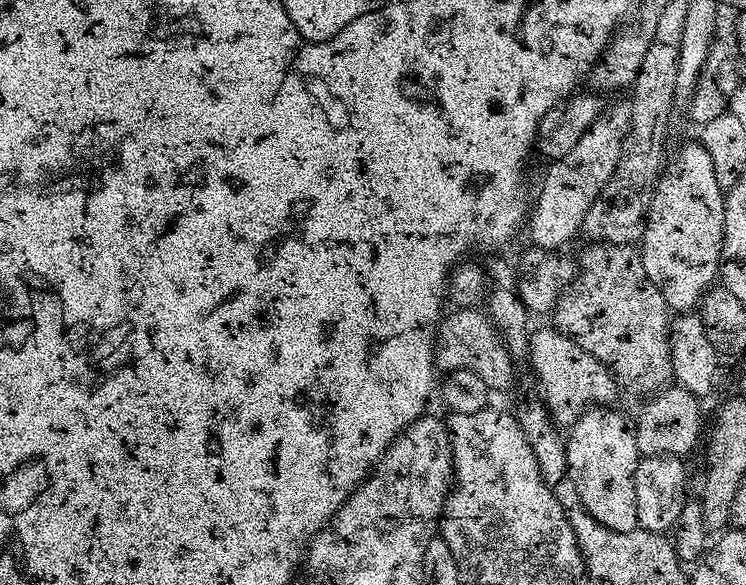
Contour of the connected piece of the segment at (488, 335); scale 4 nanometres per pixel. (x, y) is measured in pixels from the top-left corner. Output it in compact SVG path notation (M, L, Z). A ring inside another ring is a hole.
M457 307L439 321L434 340L434 364L447 374L470 370L482 378L489 390L504 388L512 380L512 356L500 341L501 333L495 323L479 307ZM480 310L480 312L479 312ZM440 328L440 329L439 329ZM500 335L500 336L499 336Z

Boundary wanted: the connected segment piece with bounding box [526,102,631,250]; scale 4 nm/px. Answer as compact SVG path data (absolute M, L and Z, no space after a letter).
M622 102L611 108L612 105L600 113L599 118L582 134L578 146L570 150L570 154L547 165L548 173L544 176L544 185L537 196L535 193L530 219L526 224L526 229L532 235L531 243L535 247L560 250L564 242L581 229L583 216L614 173L623 139L626 138L631 106L628 102Z

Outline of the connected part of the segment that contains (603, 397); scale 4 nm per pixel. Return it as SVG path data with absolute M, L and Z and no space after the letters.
M549 326L549 328L540 328L532 336L532 368L540 375L540 392L543 403L546 405L553 421L560 426L570 426L577 420L581 412L589 406L604 406L615 398L618 393L616 379L594 358L594 354L586 354L578 342L574 342L566 334L562 334L559 328Z

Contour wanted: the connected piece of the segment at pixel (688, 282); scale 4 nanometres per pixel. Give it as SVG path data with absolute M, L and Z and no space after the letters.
M700 142L686 145L659 175L638 251L642 266L646 266L646 278L658 286L669 309L695 309L717 279L724 255L725 195L714 174L714 162Z

